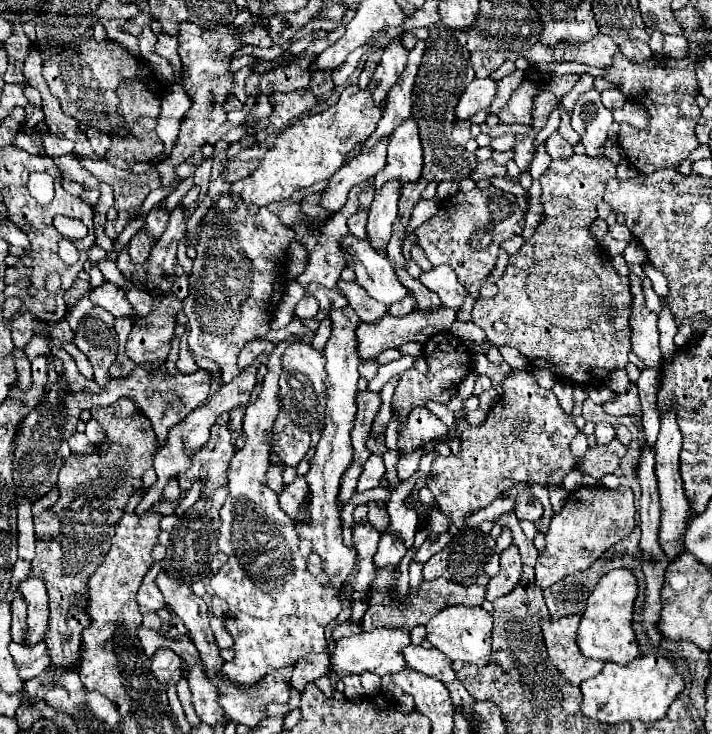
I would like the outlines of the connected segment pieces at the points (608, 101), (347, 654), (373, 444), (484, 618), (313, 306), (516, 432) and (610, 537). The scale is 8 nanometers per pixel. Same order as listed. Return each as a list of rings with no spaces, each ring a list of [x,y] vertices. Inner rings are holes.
[[[603,90],[601,96],[603,96],[603,104],[605,104],[609,110],[621,108],[621,106],[625,104],[625,98],[623,98],[623,94],[619,94],[619,90]]]
[[[379,628],[373,632],[361,632],[361,634],[349,636],[349,638],[341,638],[331,656],[331,670],[337,672],[339,680],[345,674],[361,674],[365,670],[375,672],[377,676],[395,674],[395,672],[401,672],[407,668],[407,662],[403,658],[403,648],[409,644],[411,644],[411,638],[405,628],[395,628],[395,630]]]
[[[379,434],[379,436],[369,436],[367,438],[367,448],[371,450],[371,454],[379,454],[383,456],[387,452],[387,446],[385,446],[385,436]]]
[[[449,606],[443,608],[427,626],[427,640],[441,650],[451,662],[469,662],[487,666],[491,656],[491,616],[481,606]]]
[[[305,294],[305,296],[299,300],[299,304],[295,306],[295,316],[297,316],[297,318],[311,318],[311,316],[317,314],[317,310],[319,310],[317,300],[315,300],[311,294]]]
[[[517,368],[503,380],[503,390],[499,412],[489,410],[483,424],[467,426],[461,432],[459,456],[437,456],[427,476],[427,488],[435,494],[441,512],[451,518],[451,530],[459,532],[471,514],[487,508],[493,498],[519,482],[561,484],[573,470],[569,444],[579,428],[573,416],[563,412],[553,390],[541,388],[529,370]]]
[[[603,486],[581,487],[571,492],[561,514],[551,518],[549,532],[545,536],[545,550],[535,564],[535,584],[549,588],[563,580],[571,570],[587,570],[605,550],[629,536],[635,526],[633,491],[625,486],[610,490]],[[617,494],[617,504],[615,504]]]

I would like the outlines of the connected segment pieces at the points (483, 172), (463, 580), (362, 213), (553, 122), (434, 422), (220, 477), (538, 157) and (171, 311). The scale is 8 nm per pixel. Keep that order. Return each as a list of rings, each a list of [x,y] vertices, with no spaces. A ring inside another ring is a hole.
[[[487,160],[487,162],[481,162],[477,168],[475,168],[475,172],[471,174],[471,180],[481,180],[481,178],[495,178],[495,176],[499,176],[499,178],[505,178],[505,180],[511,180],[511,182],[515,182],[513,178],[509,178],[509,174],[507,174],[507,170],[505,170],[505,166],[499,166],[499,164],[495,164],[493,160]]]
[[[465,528],[459,534],[455,534],[441,552],[437,552],[435,556],[429,558],[429,562],[423,566],[423,578],[425,580],[435,580],[435,578],[443,576],[443,578],[447,578],[451,582],[457,582],[457,584],[467,584],[467,586],[475,584],[477,576],[483,574],[485,564],[493,556],[495,544],[497,542],[489,534],[481,532],[479,528]]]
[[[363,208],[363,210],[357,210],[357,212],[347,220],[349,232],[351,232],[355,238],[359,238],[359,240],[363,240],[363,238],[367,236],[365,224],[367,224],[367,210],[365,210],[365,208]]]
[[[562,99],[557,100],[557,104],[553,112],[551,113],[547,124],[545,127],[537,134],[534,140],[534,150],[539,146],[544,145],[547,138],[556,130],[558,130],[560,125],[560,109],[562,108]]]
[[[425,406],[413,408],[409,412],[411,416],[407,418],[405,430],[399,434],[399,450],[401,452],[411,452],[417,446],[425,446],[427,442],[441,438],[447,434],[447,426]]]
[[[215,424],[211,428],[211,436],[205,442],[203,450],[199,450],[199,454],[195,454],[195,462],[191,466],[191,470],[179,474],[179,486],[181,488],[189,488],[195,482],[203,482],[203,496],[211,496],[217,488],[227,486],[227,464],[231,460],[231,454],[235,452],[233,444],[231,444],[231,434],[227,430],[227,426],[219,426]]]
[[[541,146],[537,152],[535,152],[535,158],[531,162],[531,176],[533,178],[539,178],[541,174],[545,174],[549,170],[549,164],[551,164],[551,158],[545,154],[545,148]]]
[[[165,296],[155,312],[135,320],[125,352],[137,366],[149,366],[167,358],[179,310],[181,302],[175,296]]]

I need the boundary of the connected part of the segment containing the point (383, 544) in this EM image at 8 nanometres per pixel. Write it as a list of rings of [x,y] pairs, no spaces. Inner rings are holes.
[[[385,532],[385,534],[381,536],[379,550],[377,550],[377,554],[375,554],[375,566],[377,566],[377,568],[395,566],[395,564],[399,564],[399,560],[405,556],[405,552],[407,552],[405,542],[403,542],[397,534]]]

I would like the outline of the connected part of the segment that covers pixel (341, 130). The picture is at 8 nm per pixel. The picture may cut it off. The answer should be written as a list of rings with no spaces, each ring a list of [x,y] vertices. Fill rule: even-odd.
[[[373,82],[365,90],[361,90],[359,86],[347,86],[343,88],[335,106],[319,114],[311,114],[295,122],[293,126],[287,126],[267,150],[253,174],[231,184],[231,194],[241,194],[245,206],[255,214],[257,208],[267,206],[269,202],[289,198],[299,188],[329,180],[335,174],[335,170],[343,166],[347,154],[353,148],[363,146],[377,128],[385,106],[377,106],[373,102],[373,90]]]

